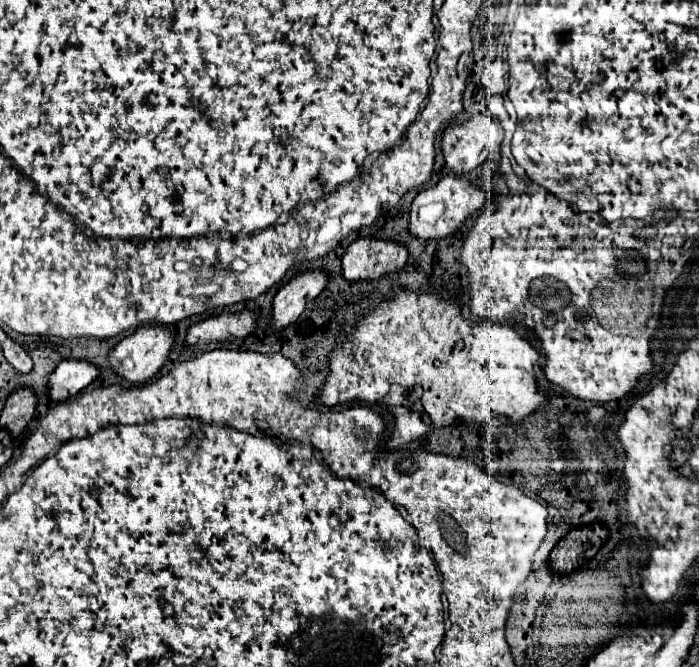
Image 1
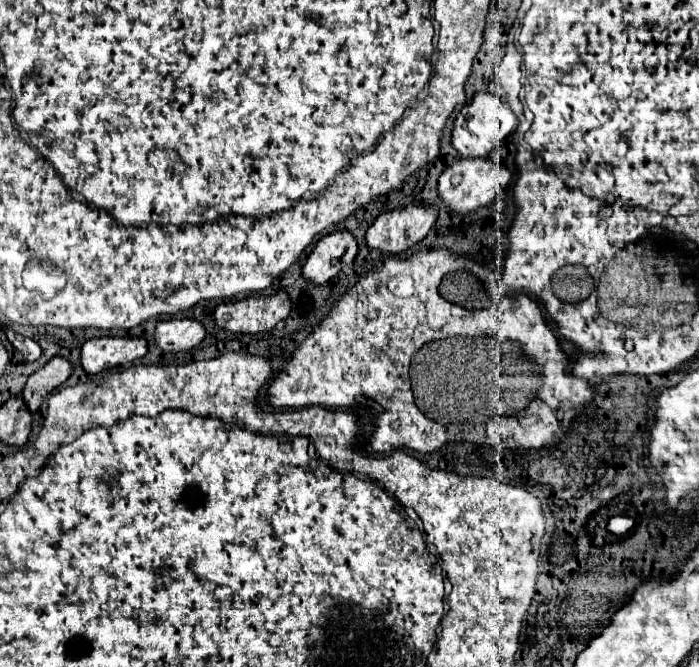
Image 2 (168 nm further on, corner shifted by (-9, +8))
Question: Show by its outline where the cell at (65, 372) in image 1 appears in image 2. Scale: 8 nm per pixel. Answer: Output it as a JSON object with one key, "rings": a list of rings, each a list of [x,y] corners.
{"rings":[[[101,336],[87,340],[83,344],[81,364],[87,374],[99,374],[109,368],[121,366],[125,362],[139,360],[147,354],[147,340],[145,338],[131,338],[131,336]]]}

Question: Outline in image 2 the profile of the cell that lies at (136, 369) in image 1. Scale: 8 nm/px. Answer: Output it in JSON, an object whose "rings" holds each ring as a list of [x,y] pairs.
{"rings":[[[173,318],[159,322],[155,328],[155,344],[165,352],[191,350],[205,340],[205,326],[195,318]]]}

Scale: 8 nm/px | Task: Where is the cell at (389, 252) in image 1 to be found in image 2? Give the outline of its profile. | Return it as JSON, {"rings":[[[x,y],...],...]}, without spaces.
{"rings":[[[407,204],[405,208],[383,212],[367,230],[367,244],[383,254],[401,254],[427,236],[437,220],[437,210],[429,204]]]}

